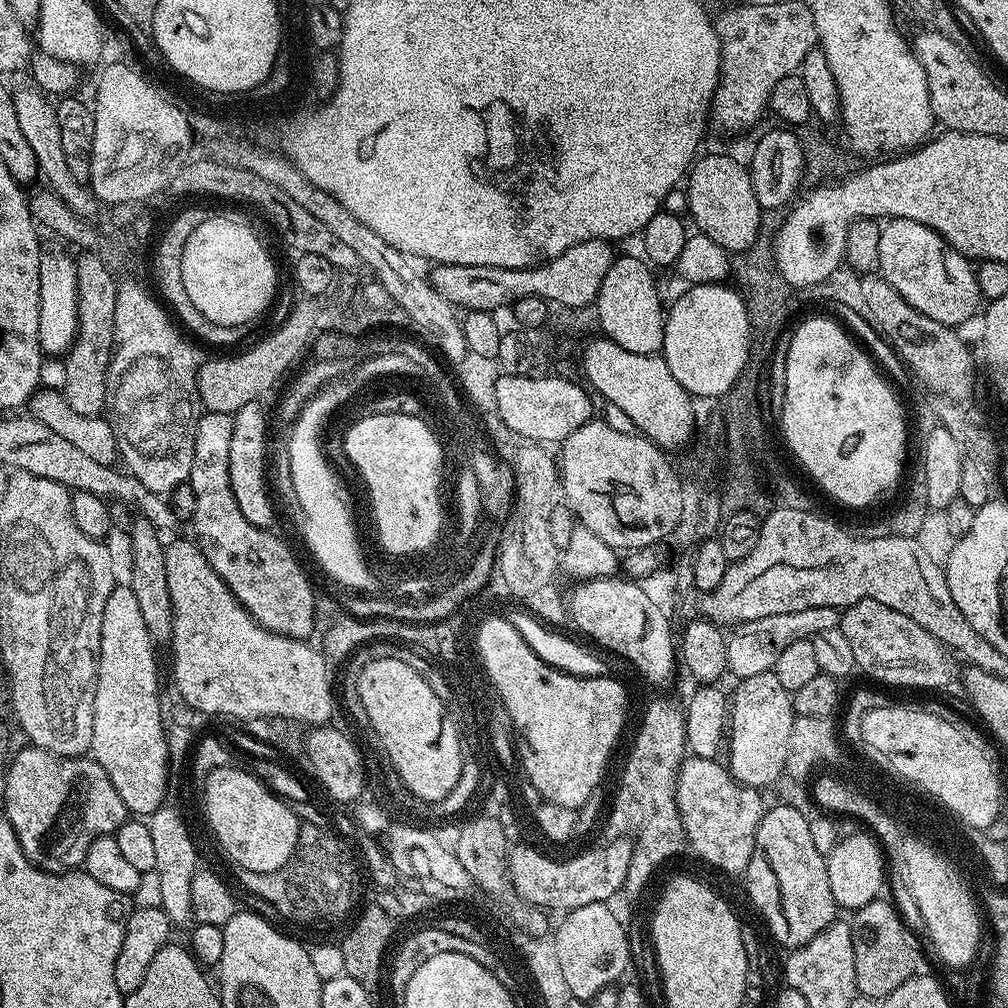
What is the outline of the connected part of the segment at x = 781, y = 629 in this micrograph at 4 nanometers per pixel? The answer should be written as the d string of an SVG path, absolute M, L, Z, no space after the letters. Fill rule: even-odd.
M818 606L810 610L790 610L790 614L766 614L766 618L754 618L739 625L736 632L727 637L728 672L736 678L745 680L754 674L771 672L778 662L778 654L793 642L811 640L820 632L840 627L841 613L830 606Z

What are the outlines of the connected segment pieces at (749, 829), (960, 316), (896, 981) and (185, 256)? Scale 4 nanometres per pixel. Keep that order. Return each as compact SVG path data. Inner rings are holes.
M689 755L680 763L676 783L678 814L682 818L687 847L693 848L710 867L720 872L747 873L754 854L758 822L766 811L760 796L757 789L738 783L719 759Z
M889 219L880 229L879 275L883 276L914 310L949 326L961 326L982 308L977 269L969 260L942 239L930 226L913 220Z
M878 898L851 913L852 941L854 942L854 978L859 995L884 1001L902 982L921 971L924 956L916 932L904 923L899 908L891 899Z
M205 215L182 250L182 286L207 320L240 328L271 306L276 296L276 264L246 221Z

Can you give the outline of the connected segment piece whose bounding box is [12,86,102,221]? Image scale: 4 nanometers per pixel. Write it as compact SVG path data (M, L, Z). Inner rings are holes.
M39 87L32 88L16 88L13 91L14 111L18 114L18 123L22 125L22 135L26 137L26 143L30 145L30 150L34 150L34 158L38 158L38 166L40 167L40 176L49 189L56 193L62 199L66 206L73 211L74 214L80 216L81 219L91 221L92 216L101 214L102 205L97 200L95 194L92 193L91 187L85 186L81 181L74 178L74 174L70 174L70 166L66 166L66 153L62 151L62 138L58 131L58 114L56 113L56 104L45 93L41 92Z

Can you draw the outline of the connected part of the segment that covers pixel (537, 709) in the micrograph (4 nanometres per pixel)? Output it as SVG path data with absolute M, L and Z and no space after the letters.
M493 622L482 626L480 650L482 661L488 665L490 679L502 686L504 701L512 708L514 724L522 729L525 742L524 764L530 770L530 778L544 792L546 798L560 800L562 805L583 799L599 775L599 766L608 753L608 744L616 736L618 722L628 708L628 696L620 692L620 684L611 675L578 677L560 672L542 660L524 643L514 626Z

